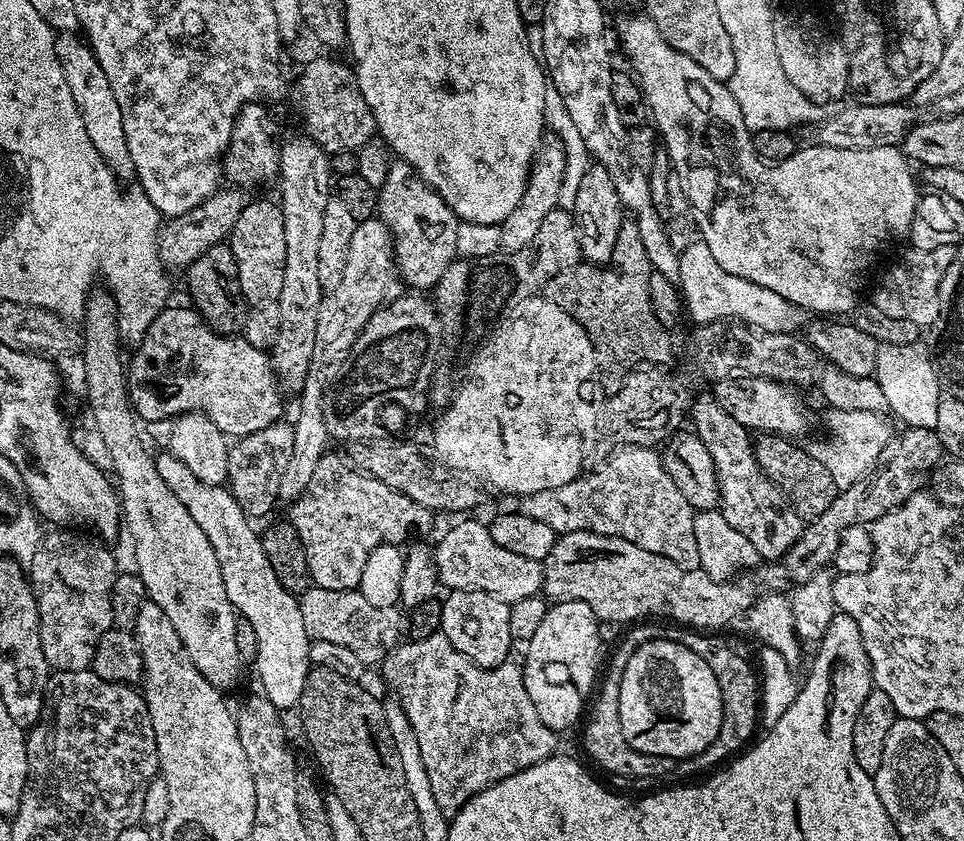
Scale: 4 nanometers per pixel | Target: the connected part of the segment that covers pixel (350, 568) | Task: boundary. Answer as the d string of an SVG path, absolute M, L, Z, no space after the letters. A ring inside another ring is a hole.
M332 454L321 458L308 488L290 504L290 510L290 523L298 530L298 538L302 538L306 550L312 584L343 592L358 589L367 556L375 547L403 545L415 528L430 531L434 520L434 513L418 506L414 498L394 492L386 482L357 470L346 460L344 464L342 457Z

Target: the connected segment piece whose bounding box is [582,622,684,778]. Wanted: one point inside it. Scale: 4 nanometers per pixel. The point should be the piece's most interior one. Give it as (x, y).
(603, 739)

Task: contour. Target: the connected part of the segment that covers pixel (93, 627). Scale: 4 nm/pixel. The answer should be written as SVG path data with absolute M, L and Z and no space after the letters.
M52 530L52 533L41 535L35 552L30 557L30 565L32 564L32 572L30 568L30 579L32 582L32 593L36 595L36 609L38 610L38 618L40 619L40 633L42 634L42 654L46 654L46 662L49 669L57 672L83 672L91 669L92 659L94 658L94 650L98 646L98 642L102 638L102 634L106 634L113 628L112 611L110 610L110 590L114 586L118 575L118 567L116 568L116 560L112 557L112 552L103 543L95 544L92 540L87 540L84 536L75 536L72 532L60 532L64 530Z

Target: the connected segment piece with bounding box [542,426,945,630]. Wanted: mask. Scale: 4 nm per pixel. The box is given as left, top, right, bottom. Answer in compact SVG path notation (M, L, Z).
M904 426L893 431L870 471L849 488L839 489L830 507L805 527L798 542L785 556L775 562L761 563L751 574L740 574L733 580L715 580L702 570L683 568L678 562L642 550L642 546L634 546L634 542L621 536L593 532L557 535L554 546L550 546L550 554L542 561L543 595L552 602L586 602L586 606L594 610L597 621L609 620L628 626L645 618L667 618L676 620L672 622L677 625L697 630L720 630L716 628L740 615L741 619L755 605L762 592L760 584L765 593L783 593L825 571L835 561L838 542L842 542L842 534L846 534L850 526L870 526L882 518L882 514L898 510L898 506L931 481L932 472L944 455L938 434L931 428Z

